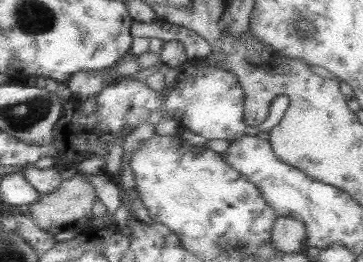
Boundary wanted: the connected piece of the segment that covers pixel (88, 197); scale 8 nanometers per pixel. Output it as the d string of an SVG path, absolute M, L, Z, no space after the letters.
M75 174L70 179L61 180L59 187L51 193L39 194L39 199L27 207L27 213L35 217L36 226L51 236L73 226L87 225L91 216L91 206L95 203L96 195L93 186L81 174Z

